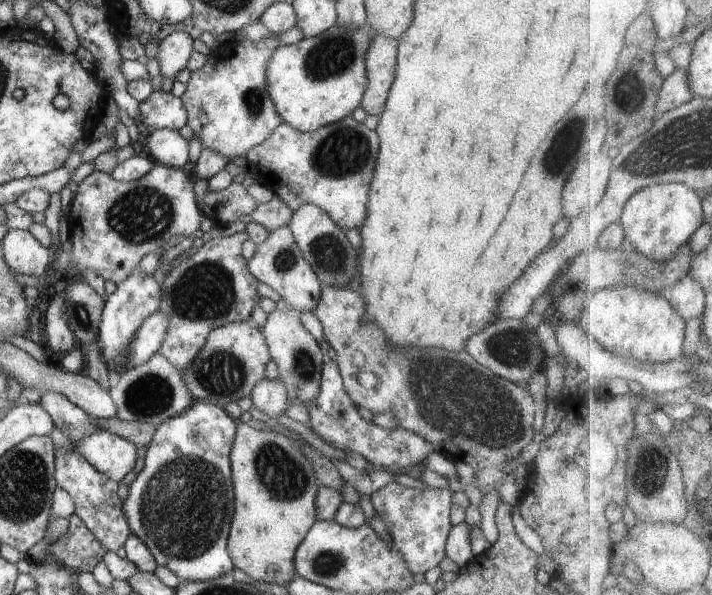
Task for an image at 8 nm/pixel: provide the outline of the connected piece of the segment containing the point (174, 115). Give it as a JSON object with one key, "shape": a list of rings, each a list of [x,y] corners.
{"shape":[[[153,92],[146,100],[139,104],[139,118],[145,127],[143,133],[156,129],[180,130],[187,124],[187,110],[182,101],[172,93]]]}

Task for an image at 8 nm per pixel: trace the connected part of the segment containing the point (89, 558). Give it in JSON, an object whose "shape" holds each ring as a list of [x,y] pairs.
{"shape":[[[73,513],[69,516],[70,527],[53,545],[48,546],[46,558],[40,561],[60,561],[72,572],[88,571],[102,565],[107,548],[90,532],[82,519]]]}

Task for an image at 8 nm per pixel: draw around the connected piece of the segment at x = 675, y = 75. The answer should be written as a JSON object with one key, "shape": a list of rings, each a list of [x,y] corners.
{"shape":[[[679,68],[667,75],[661,100],[657,104],[657,116],[660,118],[667,112],[692,102],[695,98],[694,91],[690,86],[689,72]]]}

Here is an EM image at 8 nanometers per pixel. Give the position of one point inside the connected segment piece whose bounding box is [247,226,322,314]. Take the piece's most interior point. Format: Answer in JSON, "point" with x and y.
{"point":[278,262]}

